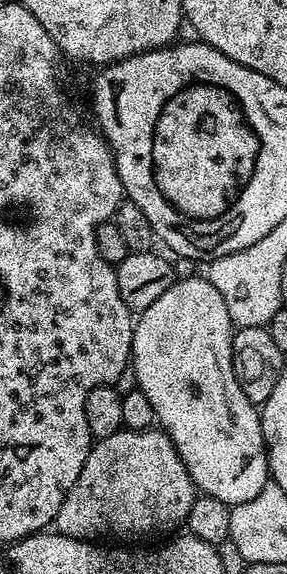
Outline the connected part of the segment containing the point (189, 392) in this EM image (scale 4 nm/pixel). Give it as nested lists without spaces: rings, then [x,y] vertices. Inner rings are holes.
[[[197,275],[192,278],[175,280],[174,285],[168,287],[168,291],[164,291],[164,295],[160,295],[160,299],[156,299],[156,303],[152,303],[152,307],[143,309],[137,314],[134,323],[132,351],[130,352],[130,365],[135,371],[137,388],[144,391],[144,395],[148,395],[148,403],[152,403],[155,422],[160,426],[162,432],[168,434],[172,439],[180,459],[186,465],[195,490],[207,497],[220,499],[225,505],[231,507],[240,503],[248,503],[248,499],[260,495],[260,491],[266,486],[270,477],[270,461],[266,457],[266,440],[262,434],[262,418],[259,406],[253,405],[248,399],[248,395],[244,395],[244,391],[240,391],[240,383],[234,374],[232,339],[235,332],[236,326],[228,315],[228,307],[224,307],[224,299],[220,299],[220,291],[216,291],[216,287],[212,287],[212,283],[206,280],[205,276]]]

